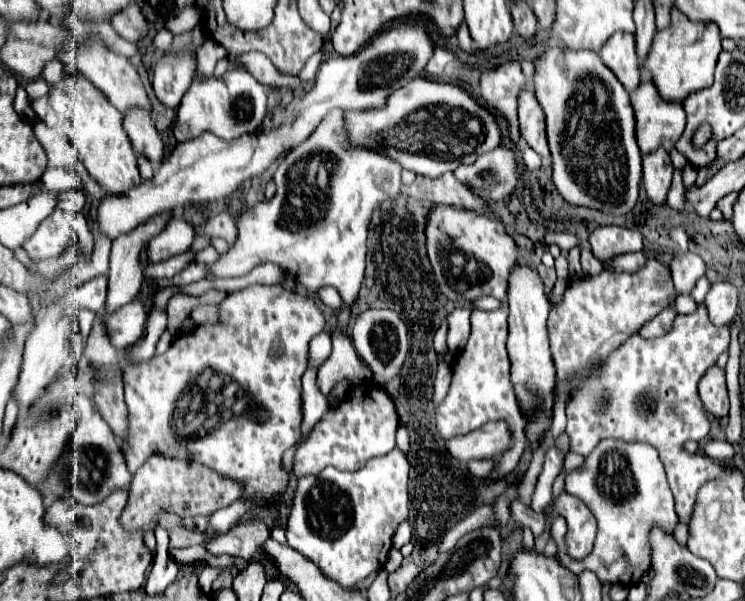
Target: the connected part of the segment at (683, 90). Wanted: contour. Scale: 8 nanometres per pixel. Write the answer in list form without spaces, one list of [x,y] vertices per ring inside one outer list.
[[[679,10],[671,12],[671,28],[661,30],[653,36],[653,46],[649,50],[643,68],[649,72],[657,92],[663,100],[683,102],[689,94],[709,88],[713,84],[715,64],[721,52],[721,36],[713,24],[689,22]]]

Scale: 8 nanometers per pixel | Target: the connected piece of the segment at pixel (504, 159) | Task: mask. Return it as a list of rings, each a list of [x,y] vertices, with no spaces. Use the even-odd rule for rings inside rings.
[[[503,146],[483,154],[471,166],[459,166],[453,174],[461,184],[489,202],[511,196],[519,182],[515,150]]]

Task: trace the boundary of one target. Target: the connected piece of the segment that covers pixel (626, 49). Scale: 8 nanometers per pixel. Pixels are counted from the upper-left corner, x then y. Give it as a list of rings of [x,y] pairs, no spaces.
[[[613,34],[601,50],[601,60],[619,78],[627,92],[633,92],[641,84],[641,68],[635,54],[635,38],[631,34]]]

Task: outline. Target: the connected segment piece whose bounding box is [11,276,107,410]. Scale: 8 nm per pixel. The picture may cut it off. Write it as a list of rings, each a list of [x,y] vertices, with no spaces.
[[[95,276],[93,280],[85,282],[79,288],[73,288],[65,298],[61,298],[57,304],[49,306],[45,316],[39,318],[35,328],[25,340],[25,350],[23,350],[23,364],[21,364],[21,374],[19,382],[13,388],[13,398],[17,400],[21,410],[29,410],[35,406],[35,402],[47,392],[47,388],[59,378],[59,370],[63,362],[71,356],[71,324],[77,318],[81,308],[89,308],[93,312],[99,312],[101,306],[105,306],[105,294],[107,294],[107,276]]]

